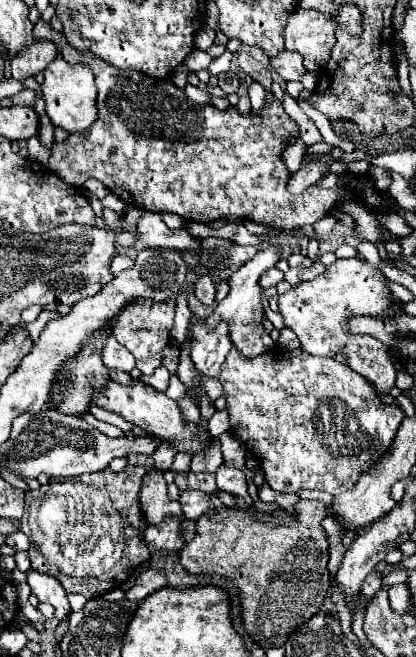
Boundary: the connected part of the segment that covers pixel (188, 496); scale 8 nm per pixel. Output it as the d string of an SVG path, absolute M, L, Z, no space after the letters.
M182 491L178 503L182 505L182 513L186 519L198 519L202 513L214 513L210 495L202 491Z

